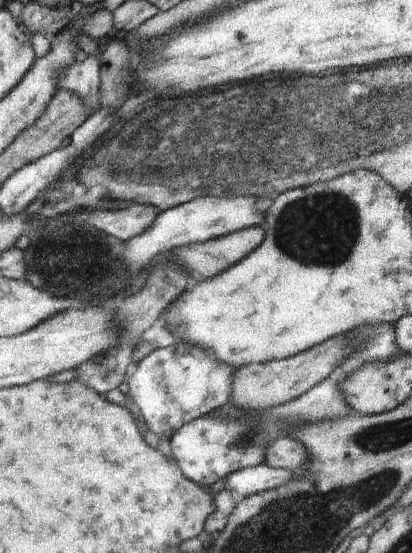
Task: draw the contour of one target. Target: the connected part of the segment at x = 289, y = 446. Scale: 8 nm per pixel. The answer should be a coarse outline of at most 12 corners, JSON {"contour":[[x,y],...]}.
{"contour":[[287,436],[267,447],[264,464],[291,472],[307,449]]}

